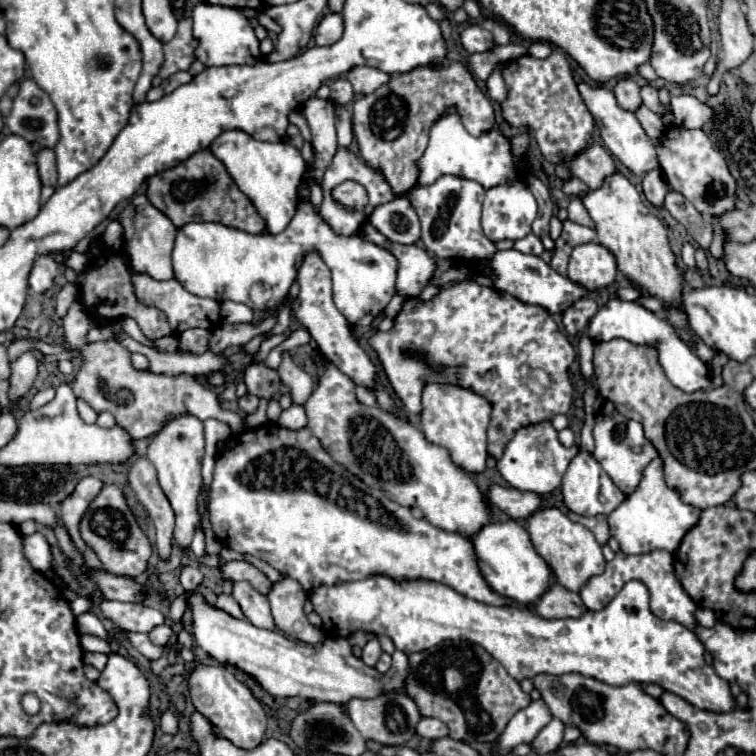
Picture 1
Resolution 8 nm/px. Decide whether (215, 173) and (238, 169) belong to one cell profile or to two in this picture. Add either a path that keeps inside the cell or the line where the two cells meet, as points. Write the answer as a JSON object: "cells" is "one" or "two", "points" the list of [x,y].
{"cells":"two","points":[[209,149],[216,155],[216,158],[220,159],[220,162],[224,163],[228,174],[230,174],[236,186],[238,186],[240,192],[254,206]]}

